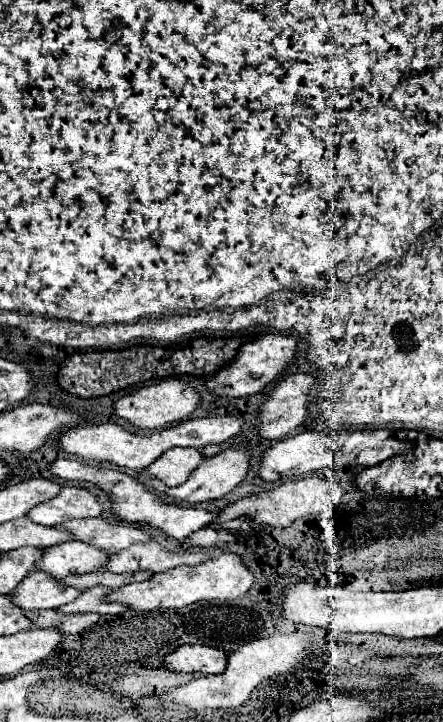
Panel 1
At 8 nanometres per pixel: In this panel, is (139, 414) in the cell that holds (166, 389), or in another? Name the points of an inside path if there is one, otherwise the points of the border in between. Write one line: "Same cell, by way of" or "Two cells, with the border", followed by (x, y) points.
Same cell, by way of (143, 414)

